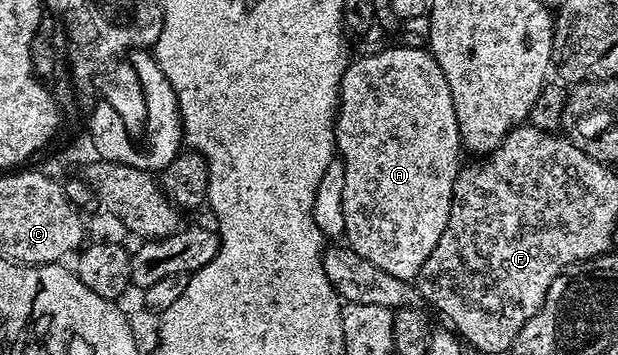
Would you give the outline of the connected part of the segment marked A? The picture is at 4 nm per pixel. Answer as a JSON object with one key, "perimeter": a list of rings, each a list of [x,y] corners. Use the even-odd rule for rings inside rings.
{"perimeter":[[[425,47],[422,48],[386,48],[383,52],[374,52],[371,56],[351,59],[344,70],[342,85],[338,91],[338,114],[334,121],[334,142],[340,157],[340,171],[343,178],[344,240],[348,247],[360,258],[368,258],[372,266],[393,274],[395,278],[413,281],[418,271],[428,262],[428,254],[436,250],[444,226],[448,226],[448,214],[454,197],[454,183],[458,177],[460,161],[458,152],[463,151],[462,139],[458,133],[456,110],[452,106],[452,90],[448,90],[448,78],[440,70],[436,58]]]}

